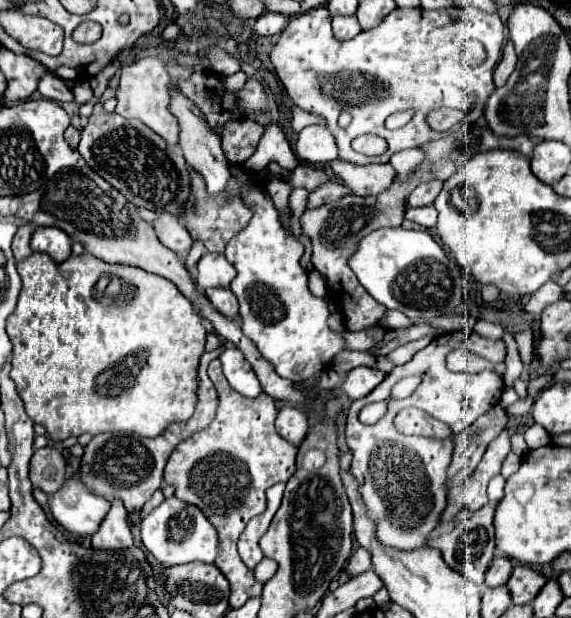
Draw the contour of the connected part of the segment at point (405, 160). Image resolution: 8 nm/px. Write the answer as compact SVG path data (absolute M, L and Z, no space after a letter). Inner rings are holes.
M404 149L396 155L392 155L390 163L394 165L398 179L404 183L410 179L410 175L416 173L416 169L422 165L424 159L426 159L426 153L422 149Z

